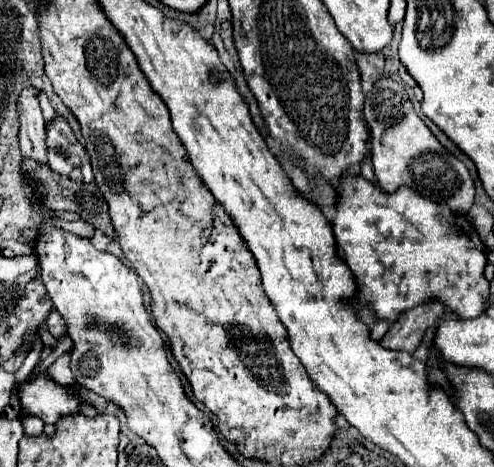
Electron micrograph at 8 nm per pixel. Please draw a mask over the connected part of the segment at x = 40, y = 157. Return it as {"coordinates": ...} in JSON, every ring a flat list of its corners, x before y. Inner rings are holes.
{"coordinates":[[23,88,17,98,17,118,19,118,19,146,25,158,33,158,37,162,47,162,47,150,43,146,43,126,45,118,39,108,37,88]]}

